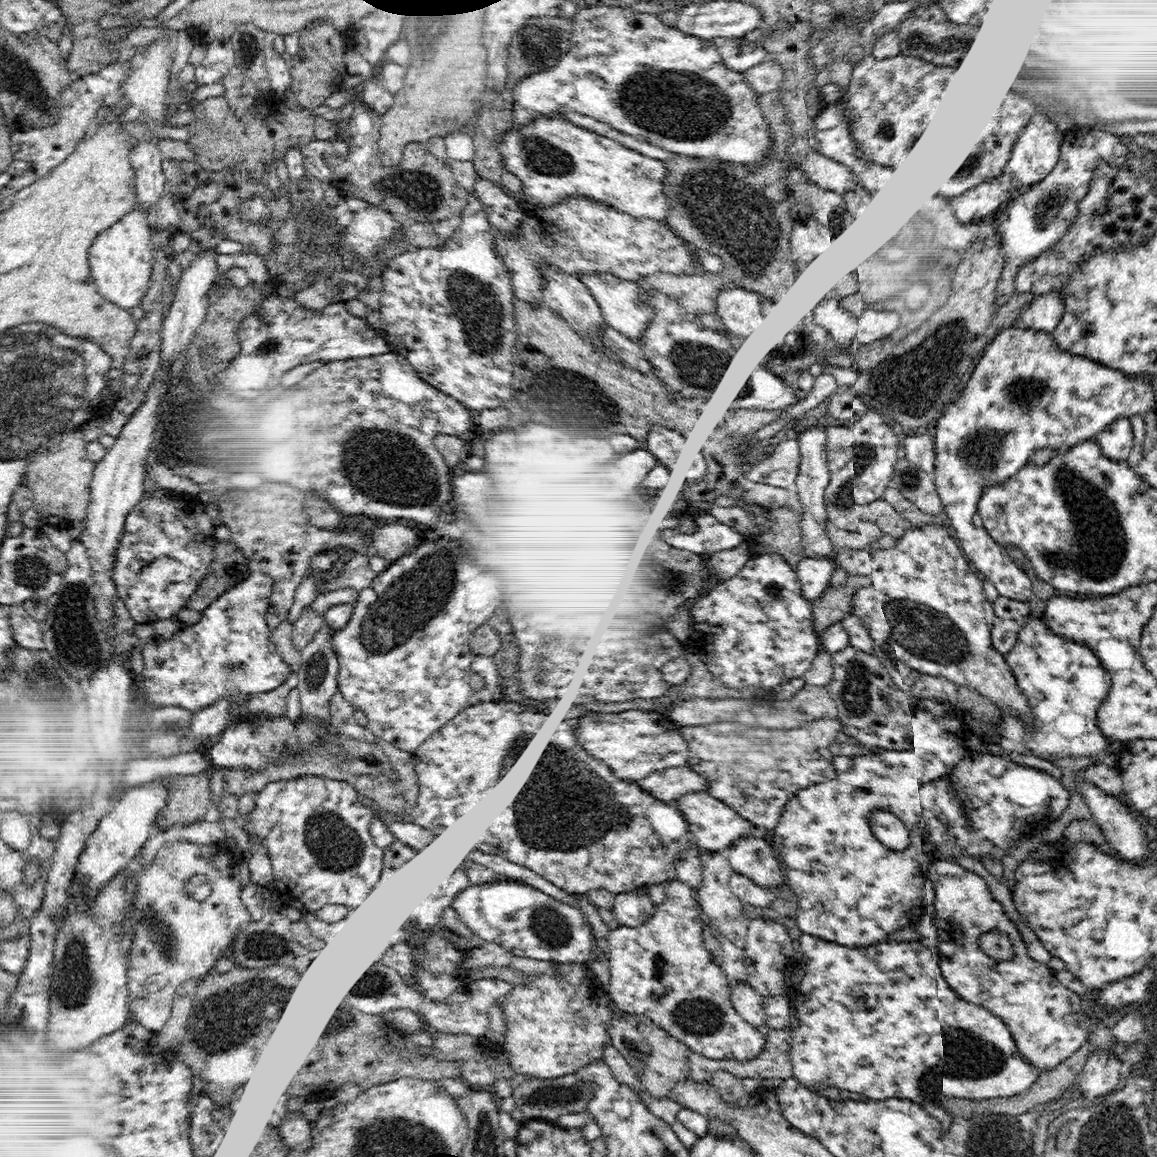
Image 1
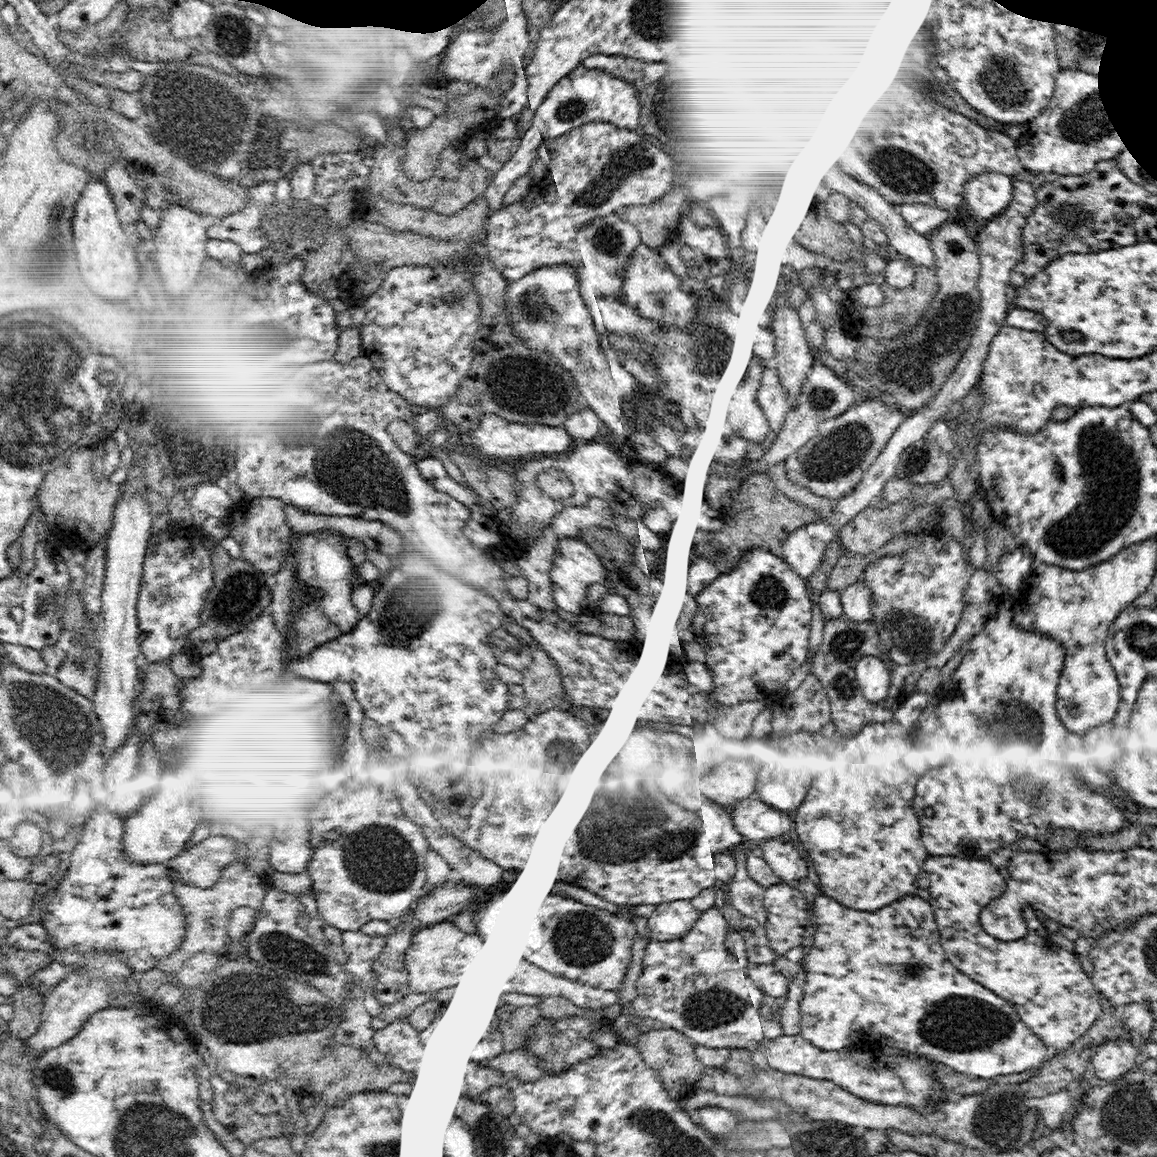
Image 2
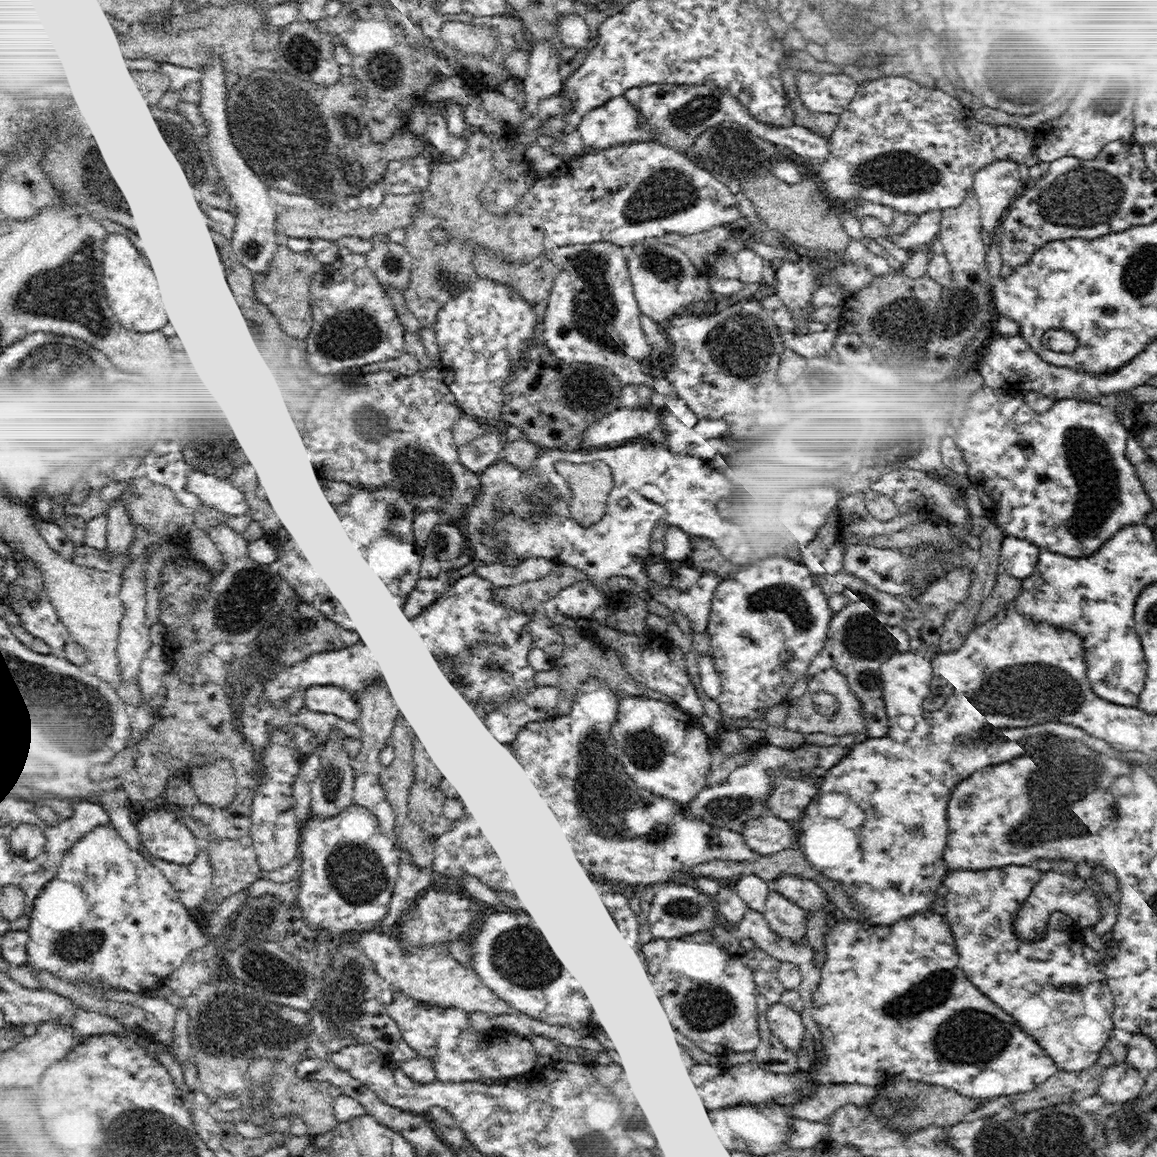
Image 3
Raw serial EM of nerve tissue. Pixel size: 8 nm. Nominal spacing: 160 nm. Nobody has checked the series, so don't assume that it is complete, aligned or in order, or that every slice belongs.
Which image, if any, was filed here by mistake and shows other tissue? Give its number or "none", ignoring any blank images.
none

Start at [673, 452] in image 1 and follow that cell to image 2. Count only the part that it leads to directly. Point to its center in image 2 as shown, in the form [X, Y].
[545, 308]

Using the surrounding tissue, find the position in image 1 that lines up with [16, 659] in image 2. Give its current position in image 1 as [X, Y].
[7, 624]

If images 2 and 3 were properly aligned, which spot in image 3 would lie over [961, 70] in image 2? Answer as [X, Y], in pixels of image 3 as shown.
[978, 64]

